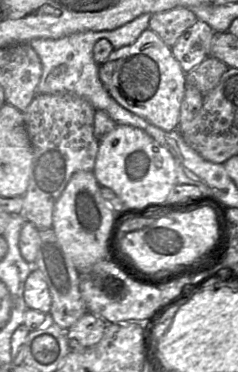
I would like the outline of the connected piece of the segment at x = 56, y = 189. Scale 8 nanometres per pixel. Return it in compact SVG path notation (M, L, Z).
M39 94L22 113L32 148L29 183L23 195L22 216L38 231L52 227L55 203L72 175L79 171L92 172L99 148L93 133L96 110L85 99L69 94Z

